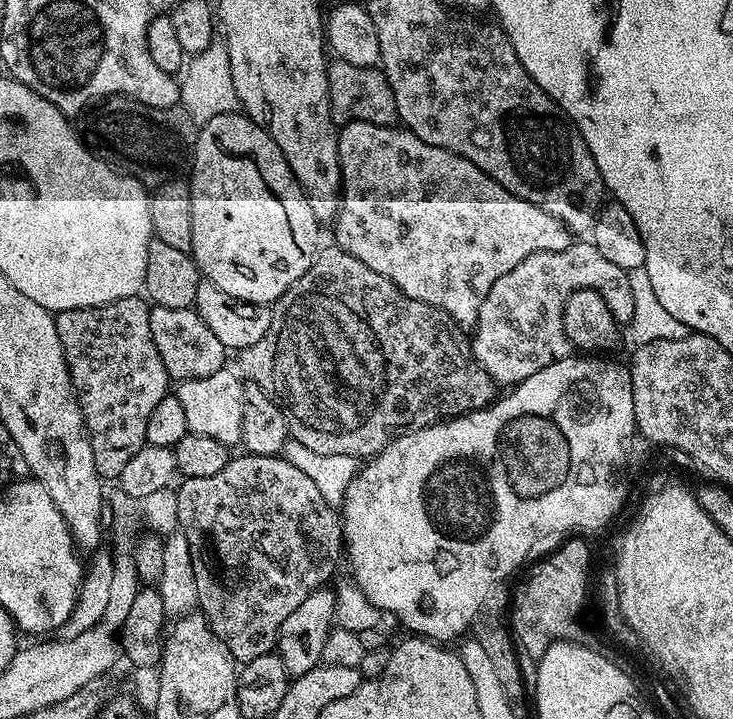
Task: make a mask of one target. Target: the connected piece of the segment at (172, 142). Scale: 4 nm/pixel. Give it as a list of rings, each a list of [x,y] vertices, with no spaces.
[[[109,96],[101,99],[84,118],[82,136],[88,147],[99,149],[113,161],[121,160],[123,171],[134,174],[145,186],[159,186],[175,180],[183,173],[180,172],[183,168],[185,171],[189,167],[198,125],[179,107],[155,108],[128,96]]]

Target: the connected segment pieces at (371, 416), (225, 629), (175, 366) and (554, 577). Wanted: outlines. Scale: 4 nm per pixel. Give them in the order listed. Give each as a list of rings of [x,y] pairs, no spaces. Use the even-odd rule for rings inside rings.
[[[321,247],[310,270],[306,270],[306,274],[302,274],[302,278],[298,278],[298,282],[290,286],[286,294],[277,298],[276,303],[271,305],[271,309],[270,330],[266,330],[262,342],[254,342],[254,346],[245,348],[239,353],[241,368],[239,371],[280,405],[280,409],[284,411],[284,417],[288,420],[291,439],[306,446],[306,450],[314,450],[314,454],[350,454],[357,458],[371,458],[383,452],[385,446],[392,440],[405,436],[407,432],[427,428],[429,424],[435,424],[441,418],[477,412],[489,407],[497,399],[498,385],[492,381],[490,374],[486,374],[486,370],[482,370],[480,365],[470,358],[465,345],[464,348],[460,345],[459,338],[452,336],[454,325],[444,313],[426,302],[418,302],[402,294],[402,290],[398,290],[398,286],[394,286],[390,278],[382,278],[382,274],[370,270],[370,266],[358,262],[354,254],[346,254],[346,250],[341,248]]]
[[[251,454],[233,455],[218,474],[210,474],[210,478],[184,478],[179,481],[180,488],[175,489],[176,501],[178,502],[178,514],[176,522],[178,531],[185,536],[189,542],[190,556],[193,558],[194,577],[197,578],[197,602],[199,611],[208,622],[214,634],[226,642],[230,654],[237,662],[247,662],[254,658],[262,658],[262,654],[273,651],[277,647],[282,622],[306,602],[306,598],[311,592],[316,592],[319,588],[325,587],[329,583],[328,579],[336,572],[336,563],[341,563],[342,549],[345,547],[344,530],[342,527],[342,516],[337,509],[322,498],[318,491],[318,486],[314,486],[314,481],[302,470],[297,470],[295,466],[290,466],[290,462],[285,460],[283,455],[275,456],[253,456]]]
[[[170,306],[150,307],[150,334],[154,338],[154,346],[158,346],[158,358],[162,358],[162,366],[166,366],[169,381],[210,378],[210,374],[225,367],[226,350],[210,331],[210,326],[202,322],[195,307],[182,310],[170,310]]]
[[[574,536],[566,540],[555,552],[545,555],[536,563],[538,564],[528,576],[529,581],[510,610],[513,637],[524,655],[520,659],[520,671],[523,674],[525,689],[530,692],[535,691],[537,686],[537,662],[551,644],[562,639],[564,626],[572,620],[572,616],[580,606],[582,588],[584,588],[586,554],[582,552],[582,544],[578,544],[578,536]]]

